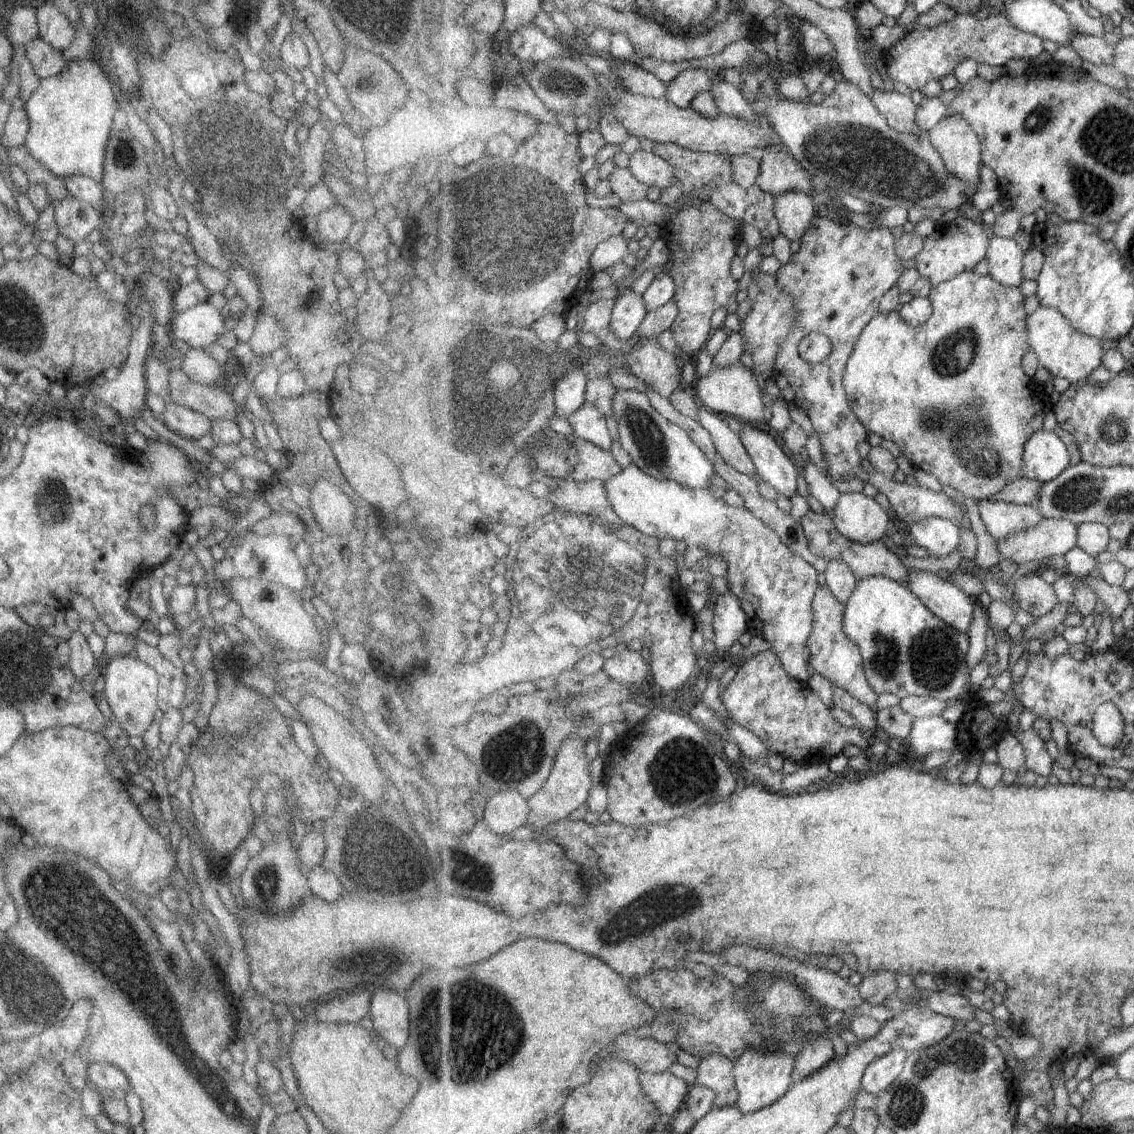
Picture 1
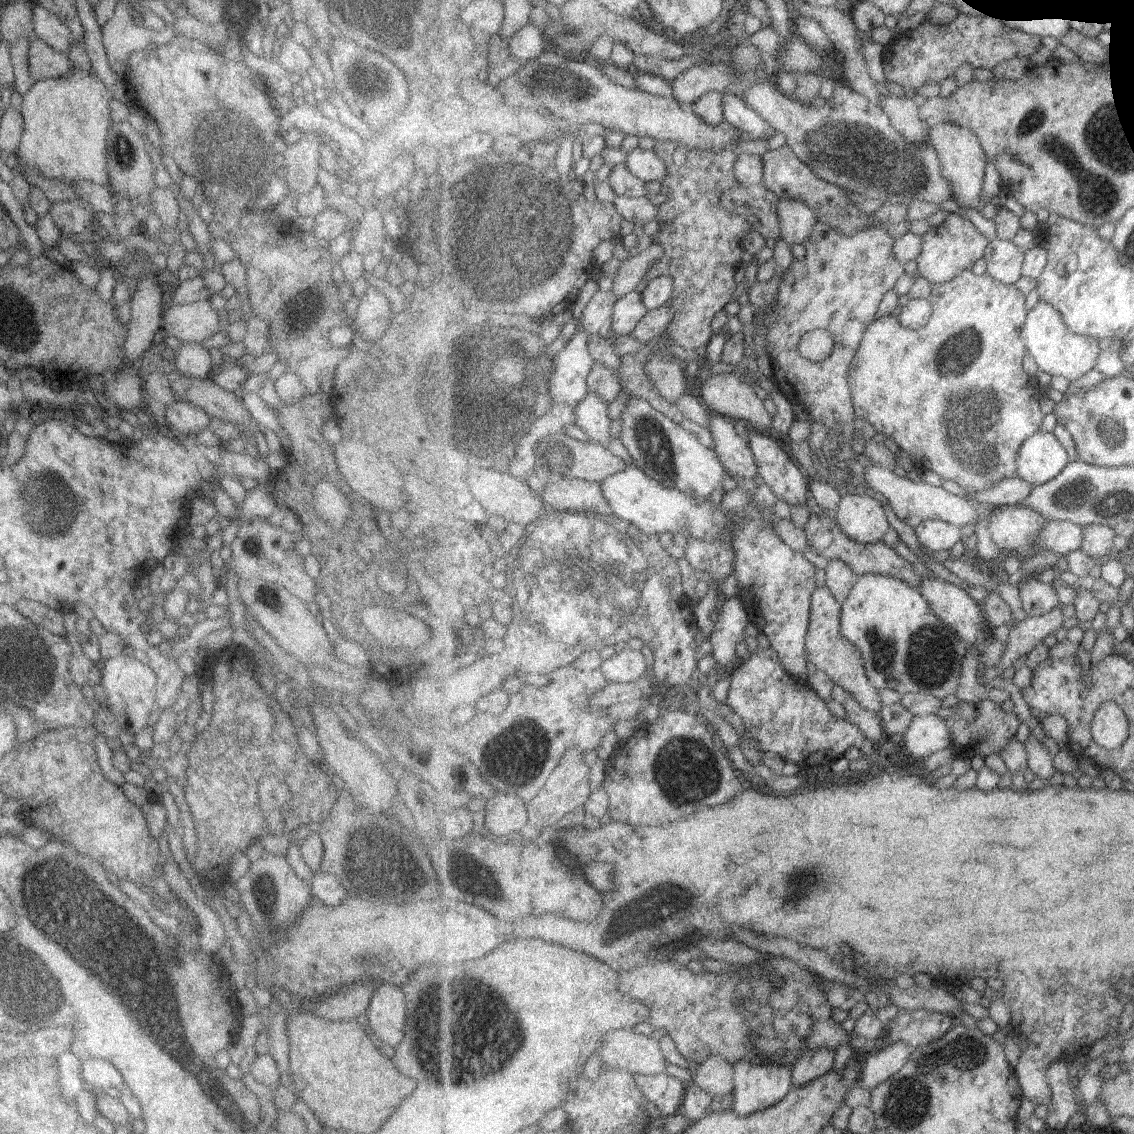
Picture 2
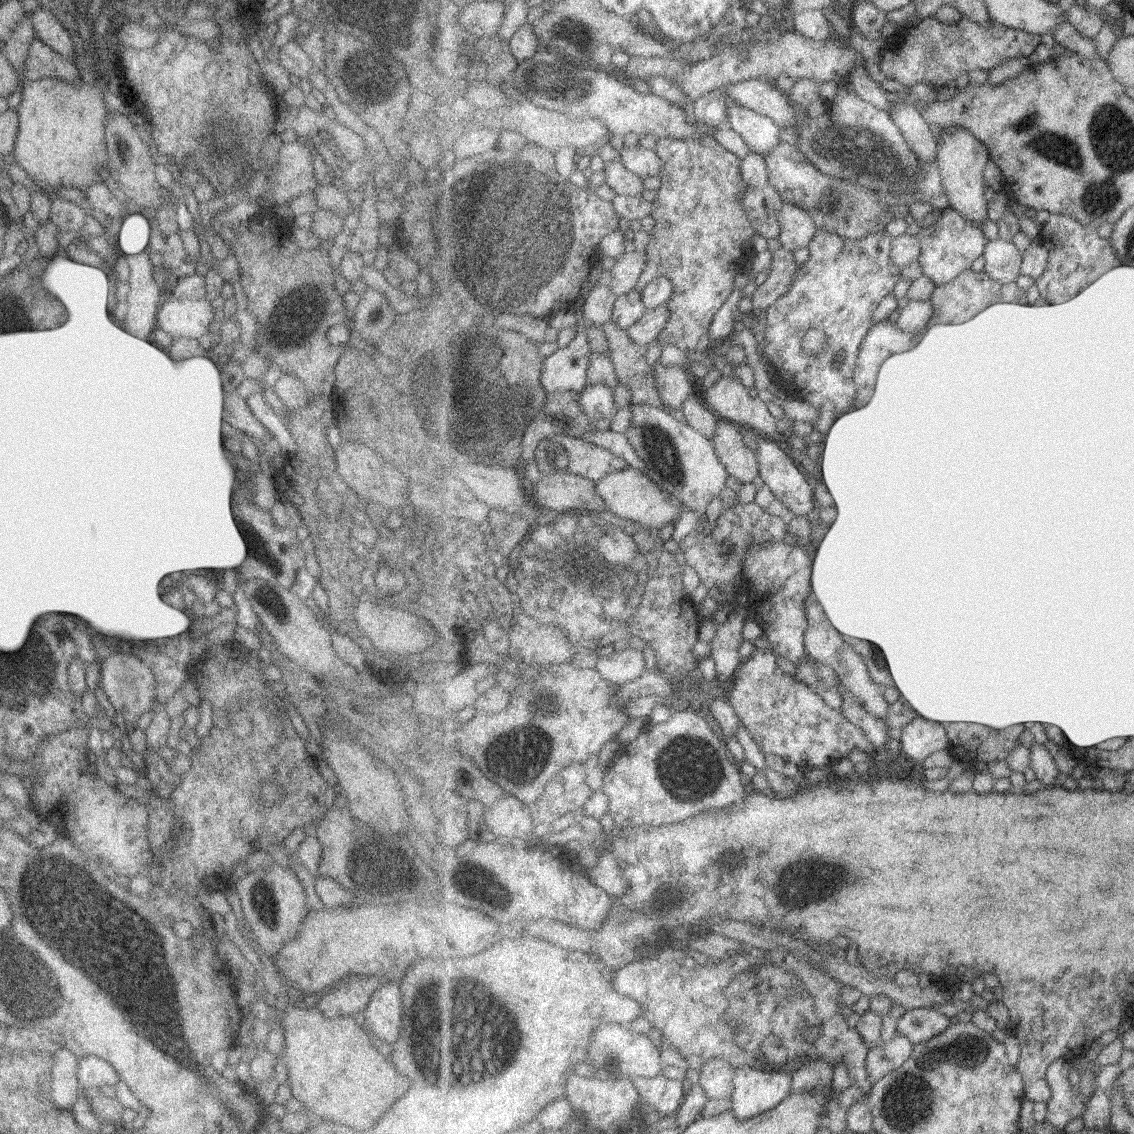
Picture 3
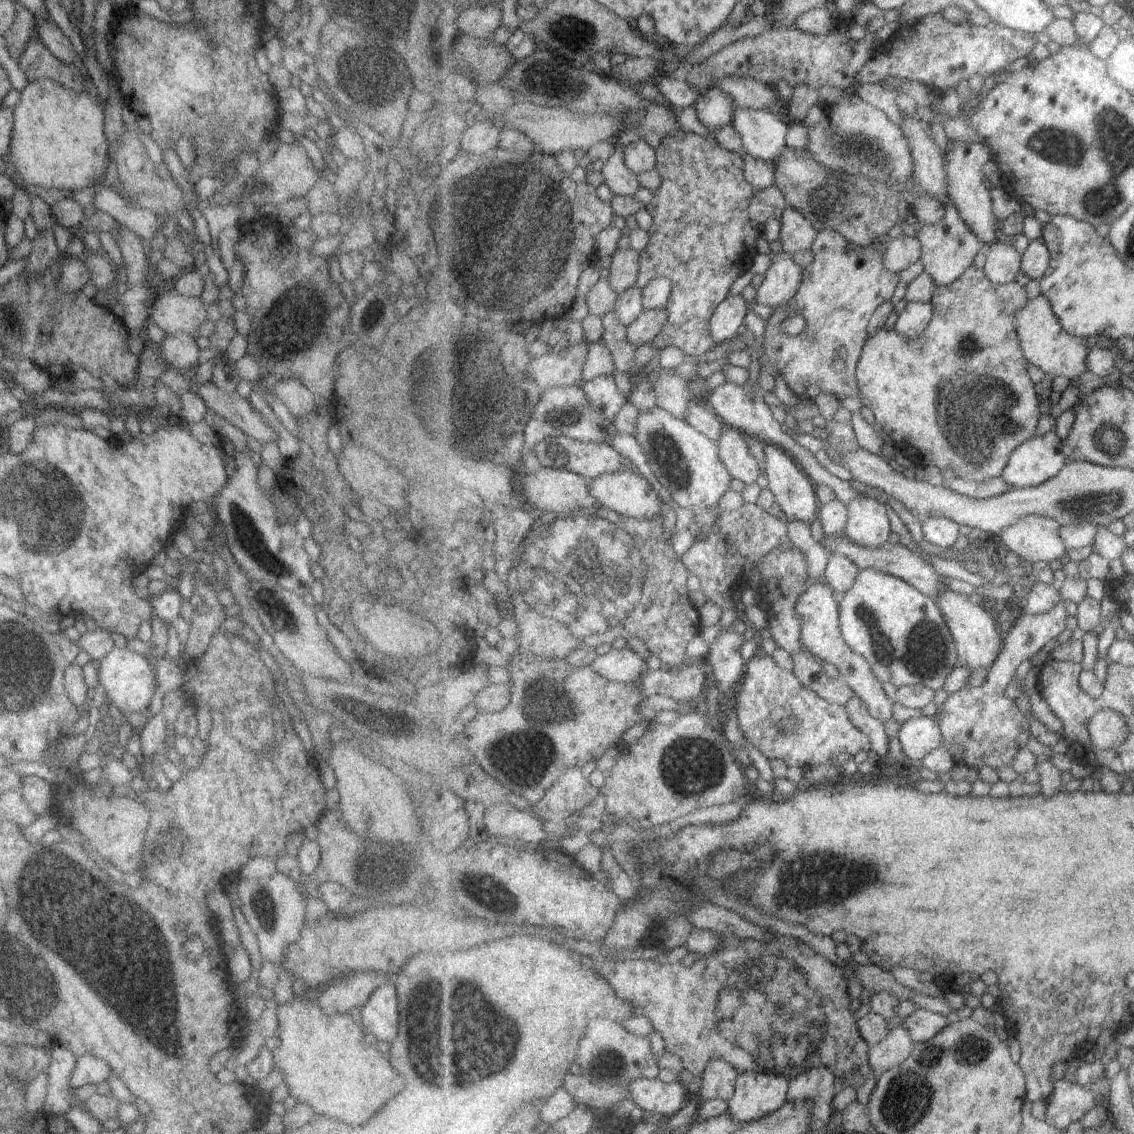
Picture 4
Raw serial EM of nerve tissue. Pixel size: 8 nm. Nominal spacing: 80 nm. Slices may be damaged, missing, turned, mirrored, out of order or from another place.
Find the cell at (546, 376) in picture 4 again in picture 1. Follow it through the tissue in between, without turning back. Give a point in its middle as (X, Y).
(571, 392)

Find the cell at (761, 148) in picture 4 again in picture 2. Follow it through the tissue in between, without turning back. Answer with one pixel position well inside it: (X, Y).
(738, 112)

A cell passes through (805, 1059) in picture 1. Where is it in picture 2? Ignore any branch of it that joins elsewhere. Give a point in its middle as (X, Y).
(815, 1063)

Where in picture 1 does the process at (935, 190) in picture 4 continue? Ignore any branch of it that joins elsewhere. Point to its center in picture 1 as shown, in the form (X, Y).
(902, 111)

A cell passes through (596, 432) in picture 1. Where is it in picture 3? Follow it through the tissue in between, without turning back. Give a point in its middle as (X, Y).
(598, 402)

